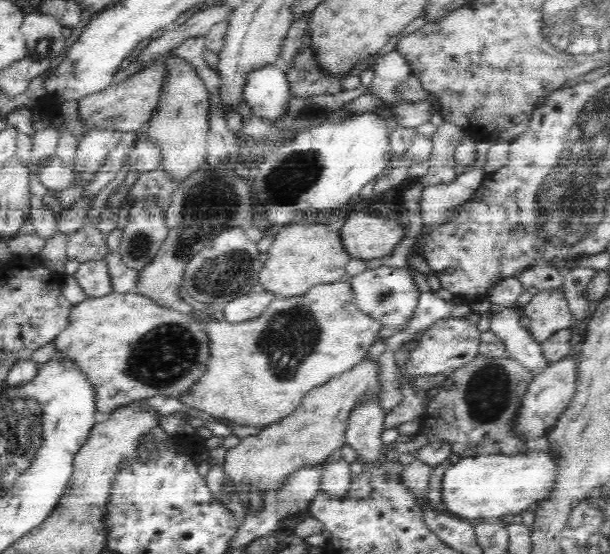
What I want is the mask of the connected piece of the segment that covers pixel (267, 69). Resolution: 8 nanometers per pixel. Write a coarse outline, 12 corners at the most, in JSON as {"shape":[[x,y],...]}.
{"shape":[[274,62],[250,72],[242,96],[254,116],[275,122],[292,94]]}

